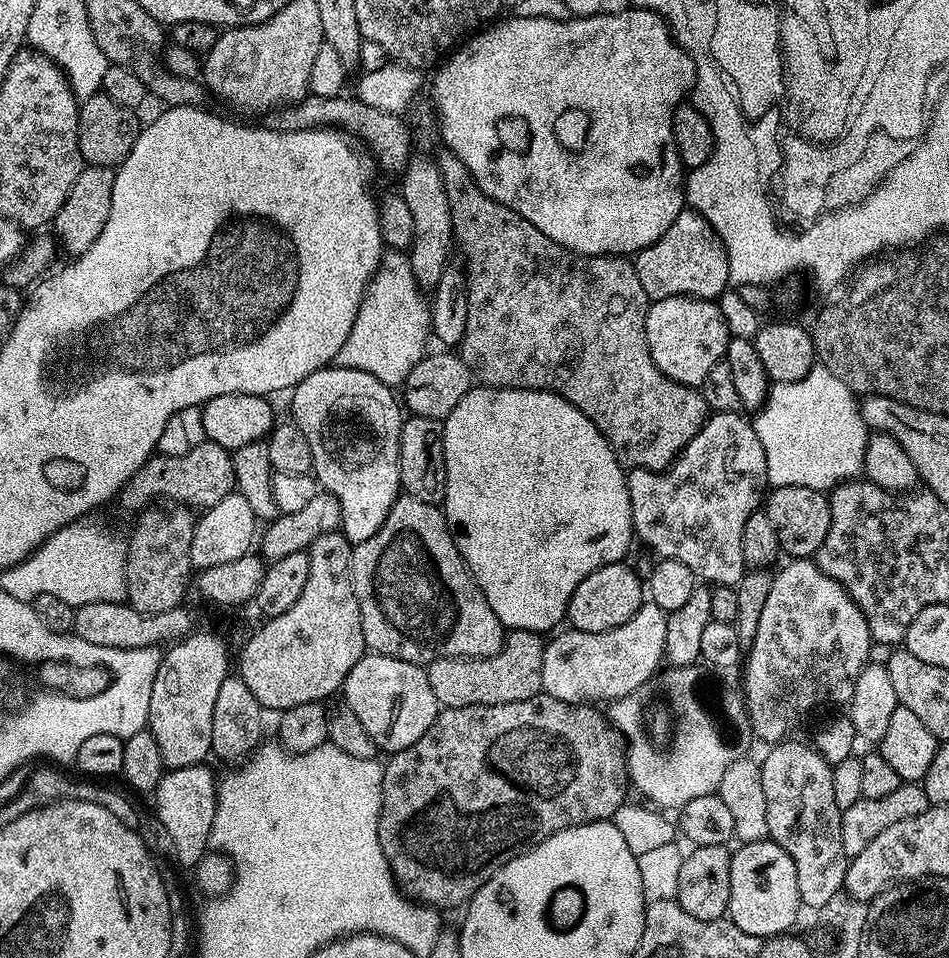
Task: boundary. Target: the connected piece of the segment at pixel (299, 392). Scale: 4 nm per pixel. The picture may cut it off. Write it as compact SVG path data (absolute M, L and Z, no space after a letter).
M339 366L319 368L317 372L307 376L302 383L296 385L290 392L290 397L292 396L291 423L296 424L298 430L302 430L302 434L306 434L306 442L310 442L310 450L314 454L318 454L314 460L315 475L320 478L328 476L327 491L335 494L340 507L339 531L343 532L346 539L348 539L348 543L353 546L366 542L366 538L374 538L374 534L378 534L382 522L386 522L386 514L390 514L396 497L401 495L402 492L400 487L400 428L404 424L405 417L400 416L402 404L397 397L396 400L392 397L392 392L393 389L389 385L378 382L378 378L374 378L374 374L366 374L362 370L350 370Z

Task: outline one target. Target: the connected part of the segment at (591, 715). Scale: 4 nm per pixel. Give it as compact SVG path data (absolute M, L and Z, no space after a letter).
M541 694L531 696L522 702L506 702L505 704L483 704L482 706L462 706L461 708L444 708L436 716L436 720L414 742L414 746L406 746L406 750L391 753L383 765L382 806L378 818L378 842L382 846L382 854L386 858L388 868L392 871L392 879L396 887L405 896L429 905L437 910L444 908L463 909L475 892L498 869L506 866L514 857L521 856L529 848L540 844L546 838L558 834L567 828L593 824L596 820L611 821L619 807L626 803L624 795L630 792L630 773L626 758L626 743L620 734L609 723L607 715L596 709L591 703L571 704L558 698Z

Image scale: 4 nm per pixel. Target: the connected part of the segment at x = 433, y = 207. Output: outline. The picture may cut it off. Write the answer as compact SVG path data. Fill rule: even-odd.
M415 155L404 169L402 179L404 185L399 185L398 191L403 196L406 206L410 206L410 218L414 218L414 238L406 255L414 278L421 289L428 290L438 282L438 278L442 278L442 270L450 263L448 247L451 249L454 244L450 202L446 198L442 174L431 155Z

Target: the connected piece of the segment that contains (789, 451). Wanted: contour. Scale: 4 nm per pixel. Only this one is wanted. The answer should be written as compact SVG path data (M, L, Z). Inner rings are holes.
M819 362L812 365L812 369L804 378L798 378L798 382L782 382L781 384L772 384L768 390L768 397L764 399L763 408L755 413L754 423L756 433L762 442L762 450L766 454L766 470L768 471L768 484L772 488L781 488L782 486L806 486L813 488L819 492L827 493L838 484L844 483L845 480L857 479L864 470L864 455L866 454L866 442L870 435L870 429L865 424L862 414L860 413L860 405L857 397L846 386L846 382L842 382L842 378L834 378L834 374L830 374L830 370L826 370L826 366Z

